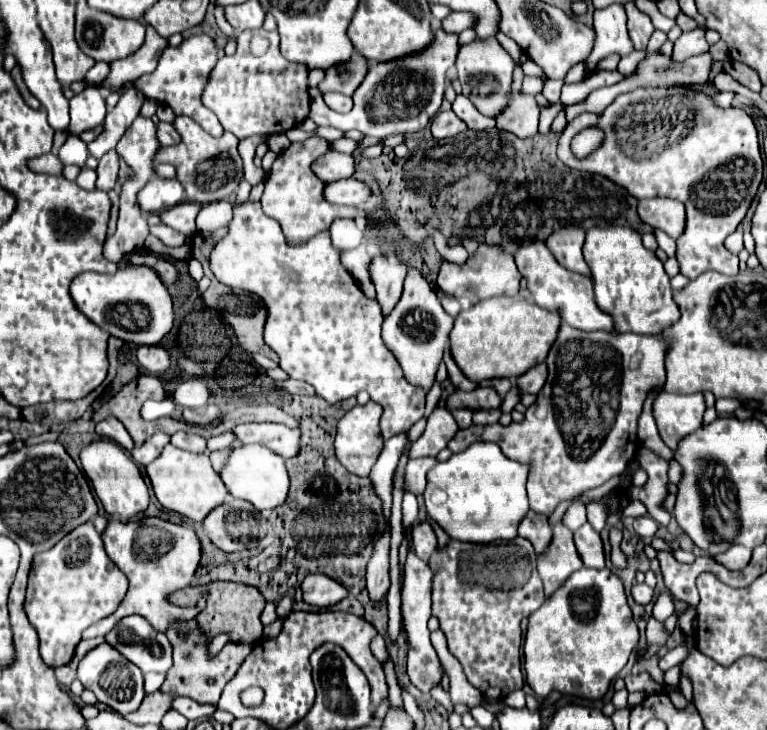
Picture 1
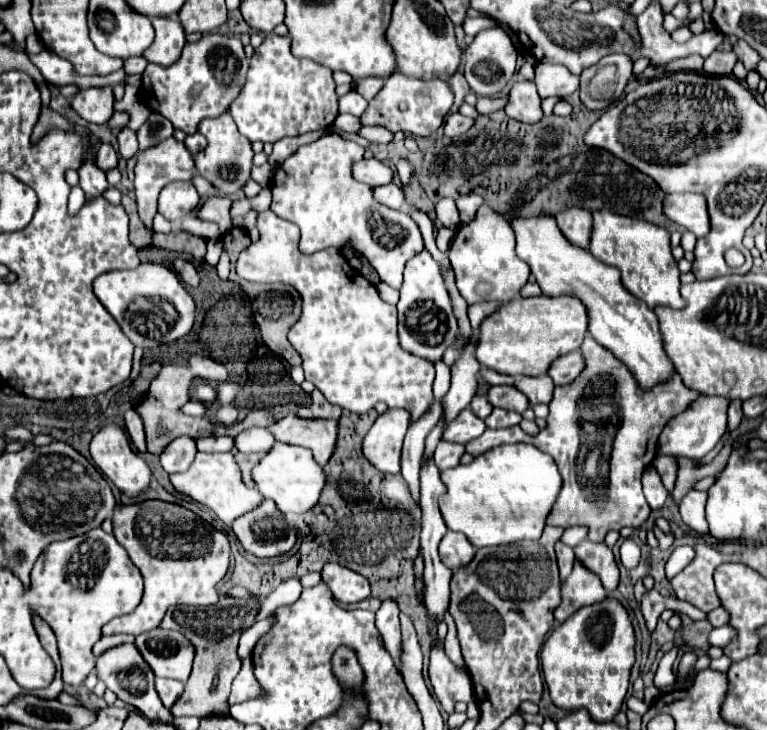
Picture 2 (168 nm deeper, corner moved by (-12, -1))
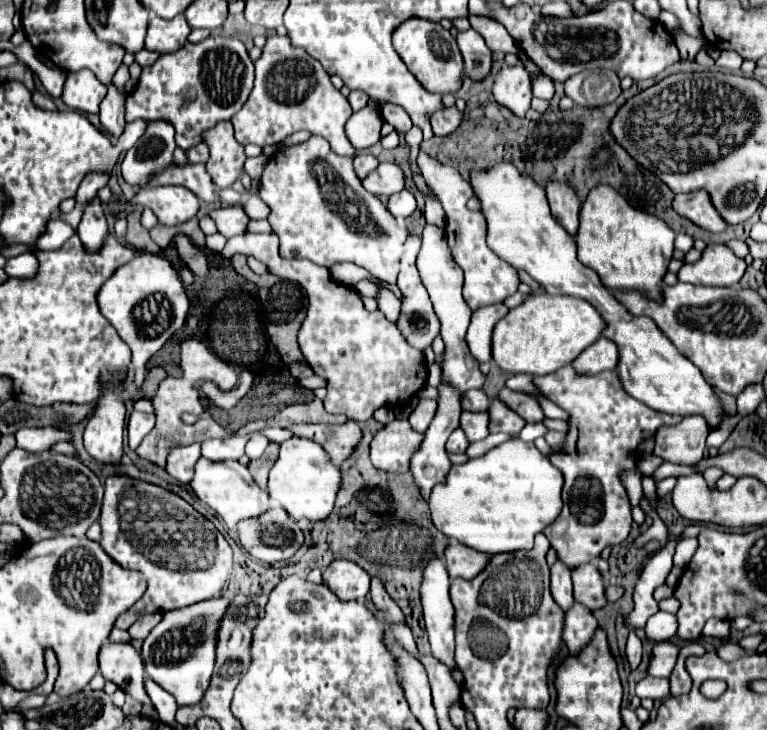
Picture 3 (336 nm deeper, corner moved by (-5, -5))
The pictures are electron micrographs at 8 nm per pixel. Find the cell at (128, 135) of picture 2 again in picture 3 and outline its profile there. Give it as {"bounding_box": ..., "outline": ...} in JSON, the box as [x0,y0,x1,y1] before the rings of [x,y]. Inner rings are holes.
{"bounding_box":[99,85,125,139],"outline":[[[109,85],[109,93],[105,95],[105,99],[103,99],[103,103],[101,103],[99,119],[101,119],[103,129],[105,129],[111,137],[115,137],[115,139],[123,133],[123,127],[125,127],[123,101],[125,101],[125,97],[123,97],[113,85]]]}

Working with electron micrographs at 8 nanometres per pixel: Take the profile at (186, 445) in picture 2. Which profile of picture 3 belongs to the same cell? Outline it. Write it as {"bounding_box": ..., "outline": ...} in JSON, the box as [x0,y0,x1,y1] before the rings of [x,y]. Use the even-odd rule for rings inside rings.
{"bounding_box":[165,443,201,485],"outline":[[[193,443],[187,447],[175,447],[175,451],[169,451],[169,455],[167,455],[165,471],[179,483],[187,485],[193,477],[193,467],[195,467],[197,459],[201,457],[199,449],[201,449],[199,443]]]}

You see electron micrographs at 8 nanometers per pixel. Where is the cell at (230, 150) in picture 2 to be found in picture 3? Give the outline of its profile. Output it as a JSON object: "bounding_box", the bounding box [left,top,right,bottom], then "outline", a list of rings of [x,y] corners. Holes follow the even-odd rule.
{"bounding_box":[203,121,245,189],"outline":[[[221,121],[217,127],[205,131],[203,143],[209,147],[209,161],[205,163],[205,169],[213,183],[219,189],[231,187],[241,177],[245,163],[243,145],[235,141],[231,121]]]}

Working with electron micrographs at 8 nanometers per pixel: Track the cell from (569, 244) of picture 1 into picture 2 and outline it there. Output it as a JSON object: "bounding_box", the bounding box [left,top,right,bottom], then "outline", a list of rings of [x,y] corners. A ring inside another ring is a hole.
{"bounding_box":[556,207,592,247],"outline":[[[568,207],[556,215],[558,227],[570,243],[578,247],[586,247],[592,233],[592,215],[580,207]]]}

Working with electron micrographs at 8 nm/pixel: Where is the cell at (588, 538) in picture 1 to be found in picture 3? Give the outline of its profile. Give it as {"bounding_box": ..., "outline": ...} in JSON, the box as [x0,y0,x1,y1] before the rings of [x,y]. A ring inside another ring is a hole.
{"bounding_box":[571,563,607,611],"outline":[[[583,563],[583,567],[577,567],[577,571],[571,571],[571,577],[573,577],[573,591],[579,603],[583,603],[593,611],[607,603],[605,579],[593,563],[587,565]]]}

